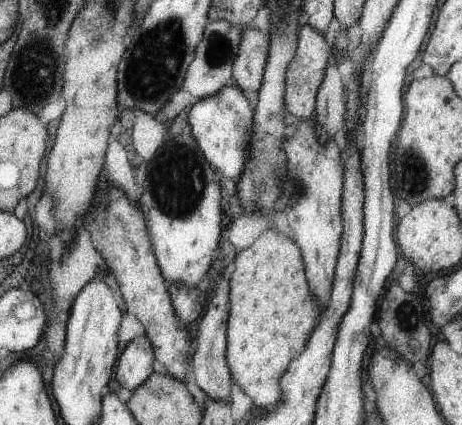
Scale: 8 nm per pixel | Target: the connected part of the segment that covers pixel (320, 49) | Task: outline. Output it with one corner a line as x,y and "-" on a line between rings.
308,23
302,24
297,36
297,53
293,61
289,63
288,86
285,91
285,109
300,120
315,118
317,94
320,93
321,83
325,79
325,70
328,69
331,49
325,43
325,39
317,33
316,28

